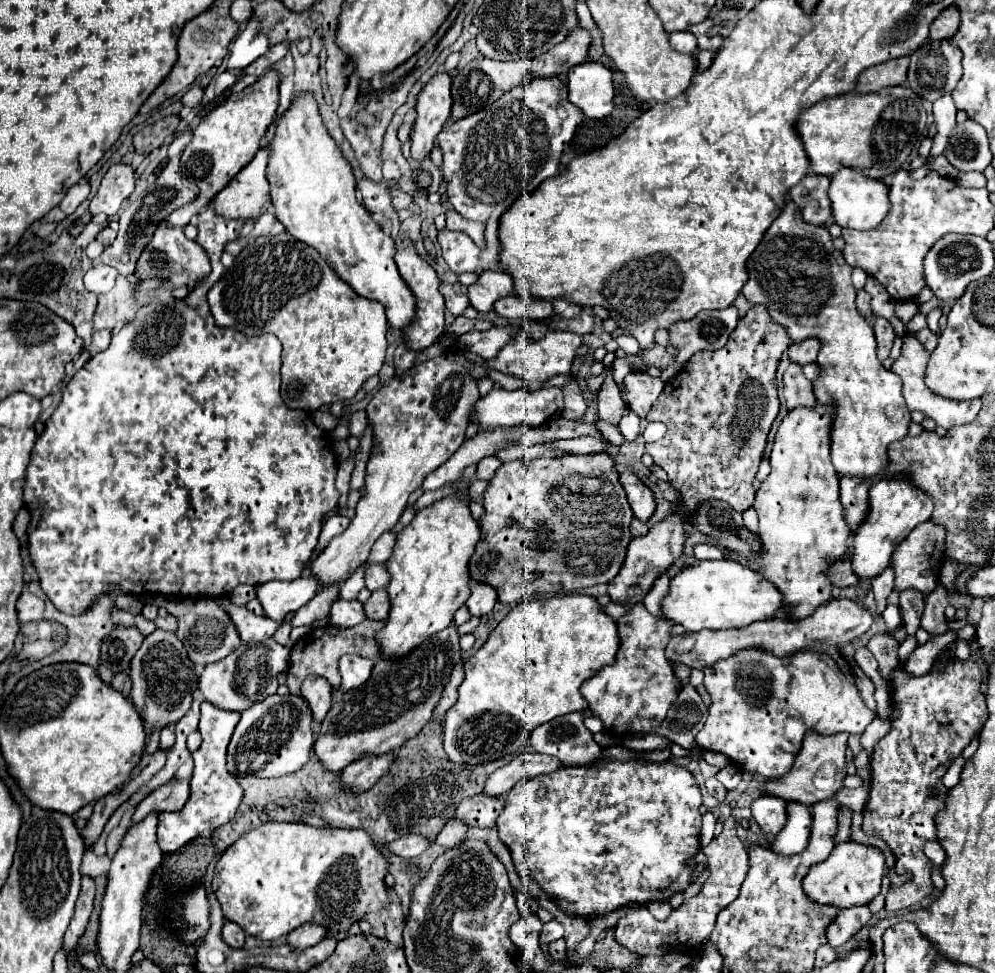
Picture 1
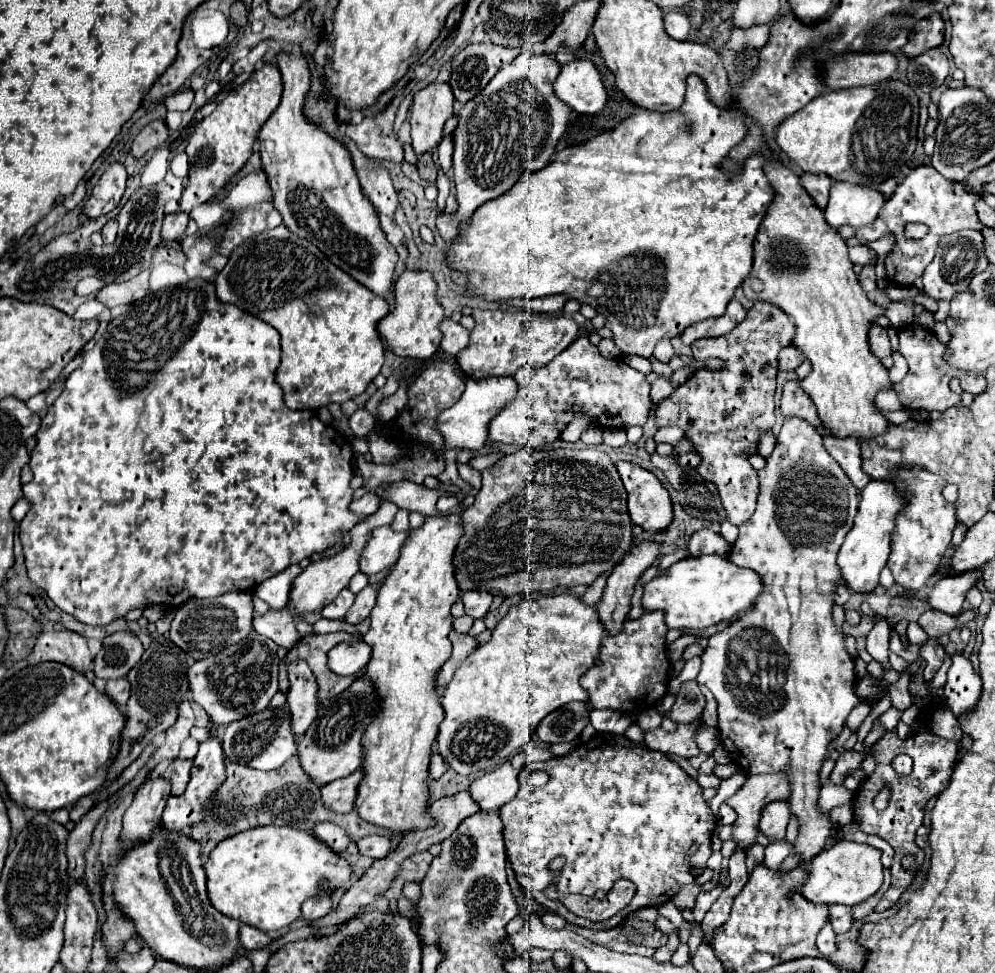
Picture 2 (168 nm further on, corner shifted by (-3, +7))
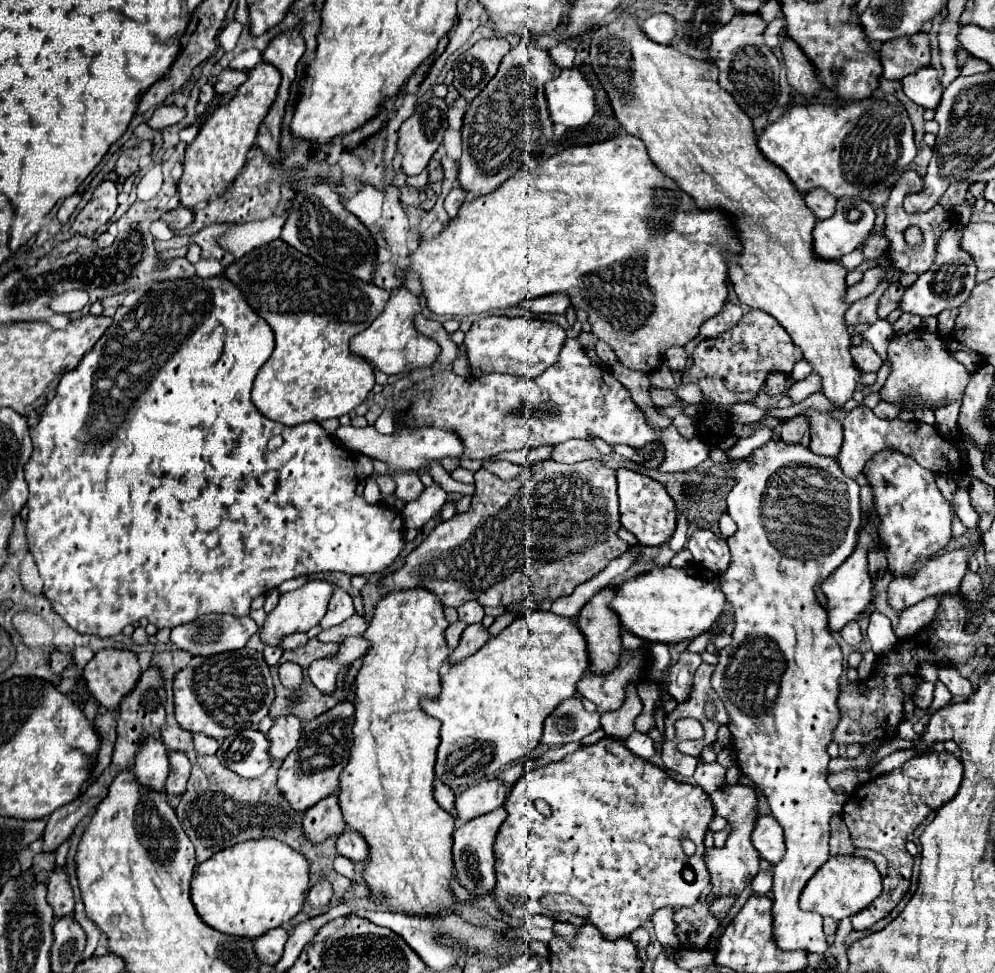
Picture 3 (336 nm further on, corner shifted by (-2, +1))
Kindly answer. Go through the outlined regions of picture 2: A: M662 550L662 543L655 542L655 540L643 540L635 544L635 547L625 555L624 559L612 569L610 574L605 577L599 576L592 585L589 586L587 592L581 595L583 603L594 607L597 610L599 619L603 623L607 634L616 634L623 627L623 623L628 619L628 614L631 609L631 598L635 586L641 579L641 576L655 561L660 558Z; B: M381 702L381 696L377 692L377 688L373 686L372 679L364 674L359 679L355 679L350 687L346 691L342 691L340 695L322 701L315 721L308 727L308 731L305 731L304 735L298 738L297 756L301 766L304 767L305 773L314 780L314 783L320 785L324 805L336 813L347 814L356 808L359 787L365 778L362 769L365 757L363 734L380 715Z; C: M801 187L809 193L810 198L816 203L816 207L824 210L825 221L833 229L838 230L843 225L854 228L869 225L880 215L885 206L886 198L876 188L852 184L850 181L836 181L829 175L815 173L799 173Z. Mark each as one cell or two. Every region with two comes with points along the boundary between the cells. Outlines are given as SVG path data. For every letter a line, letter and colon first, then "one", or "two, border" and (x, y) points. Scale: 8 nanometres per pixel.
A: two, border (605, 577), (604, 587), (596, 608)
B: two, border (361, 768), (359, 767), (349, 774), (335, 778), (320, 786)
C: two, border (833, 181), (829, 195), (824, 209)

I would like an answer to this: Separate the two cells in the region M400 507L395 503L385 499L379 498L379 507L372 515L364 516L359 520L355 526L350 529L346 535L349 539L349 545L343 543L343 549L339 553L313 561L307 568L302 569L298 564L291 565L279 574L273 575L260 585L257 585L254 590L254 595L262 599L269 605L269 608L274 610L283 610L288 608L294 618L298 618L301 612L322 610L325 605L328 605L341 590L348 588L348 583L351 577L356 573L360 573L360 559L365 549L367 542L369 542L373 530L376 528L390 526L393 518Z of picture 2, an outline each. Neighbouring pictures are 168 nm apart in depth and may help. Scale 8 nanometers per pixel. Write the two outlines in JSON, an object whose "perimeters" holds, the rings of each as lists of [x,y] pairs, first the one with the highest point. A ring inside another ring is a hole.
{"perimeters":[[[[380,497],[377,511],[372,513],[372,515],[362,517],[346,535],[347,538],[351,537],[349,545],[346,542],[343,543],[343,549],[339,553],[319,559],[319,561],[313,561],[307,568],[302,569],[302,573],[299,574],[293,583],[291,600],[289,600],[288,605],[288,610],[290,610],[294,618],[297,619],[301,612],[322,610],[325,605],[328,605],[341,593],[341,590],[348,588],[351,577],[356,573],[360,573],[360,559],[373,530],[390,526],[399,509],[400,507],[397,507],[389,499]]],[[[298,564],[291,565],[257,585],[253,589],[254,595],[265,601],[271,609],[283,610],[288,608],[293,583],[301,573],[302,568]]]]}

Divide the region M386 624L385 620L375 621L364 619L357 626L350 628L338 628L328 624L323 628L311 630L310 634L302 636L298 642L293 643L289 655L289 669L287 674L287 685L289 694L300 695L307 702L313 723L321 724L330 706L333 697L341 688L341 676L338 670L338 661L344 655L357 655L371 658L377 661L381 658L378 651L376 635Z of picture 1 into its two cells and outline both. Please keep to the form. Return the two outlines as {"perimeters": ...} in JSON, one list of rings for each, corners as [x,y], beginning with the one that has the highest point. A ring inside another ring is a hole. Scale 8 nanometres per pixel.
{"perimeters":[[[[364,619],[357,626],[350,628],[338,628],[328,624],[323,628],[311,630],[310,634],[302,636],[298,642],[293,643],[289,655],[289,669],[287,674],[287,685],[289,694],[299,695],[302,681],[310,675],[321,676],[332,686],[332,691],[338,693],[341,688],[341,676],[338,670],[338,661],[344,655],[357,655],[365,658],[371,658],[377,661],[381,658],[378,651],[376,635],[386,624],[385,620],[375,621]]],[[[310,675],[302,681],[299,695],[307,702],[315,725],[321,724],[330,710],[334,694],[332,686],[321,676]]]]}

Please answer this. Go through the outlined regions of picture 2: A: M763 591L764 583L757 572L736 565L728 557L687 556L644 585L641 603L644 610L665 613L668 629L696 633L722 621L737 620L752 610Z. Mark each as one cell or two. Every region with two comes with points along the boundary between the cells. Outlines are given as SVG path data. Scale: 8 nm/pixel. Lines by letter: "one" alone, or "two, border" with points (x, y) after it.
A: one

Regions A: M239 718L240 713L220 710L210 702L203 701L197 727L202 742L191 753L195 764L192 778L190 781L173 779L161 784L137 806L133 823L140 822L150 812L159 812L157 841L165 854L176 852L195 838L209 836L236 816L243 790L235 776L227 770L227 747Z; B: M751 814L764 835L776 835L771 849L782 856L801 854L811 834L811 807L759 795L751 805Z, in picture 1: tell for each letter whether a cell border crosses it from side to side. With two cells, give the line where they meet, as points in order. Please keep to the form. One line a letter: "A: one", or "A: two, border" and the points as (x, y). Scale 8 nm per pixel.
A: two, border (189, 781), (189, 795), (182, 807), (175, 811), (161, 811), (159, 813)
B: two, border (787, 803), (785, 824), (777, 835)

